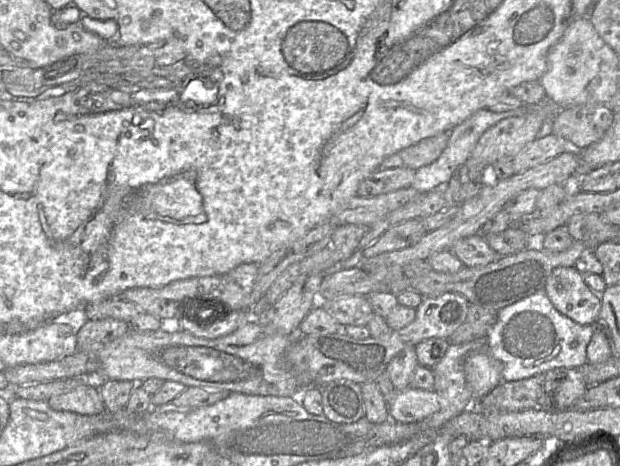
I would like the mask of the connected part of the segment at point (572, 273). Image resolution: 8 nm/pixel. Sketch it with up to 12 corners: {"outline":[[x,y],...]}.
{"outline":[[574,266],[552,270],[544,287],[553,306],[595,325],[601,295]]}

